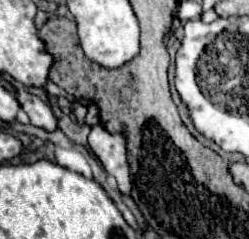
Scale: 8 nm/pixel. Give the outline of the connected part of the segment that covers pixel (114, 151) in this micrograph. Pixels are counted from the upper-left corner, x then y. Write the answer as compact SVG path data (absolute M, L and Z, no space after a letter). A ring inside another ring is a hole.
M97 124L91 128L89 146L91 146L93 154L101 160L107 174L117 180L119 190L123 194L129 194L131 192L131 178L129 178L125 138L121 134L109 134L101 124Z

